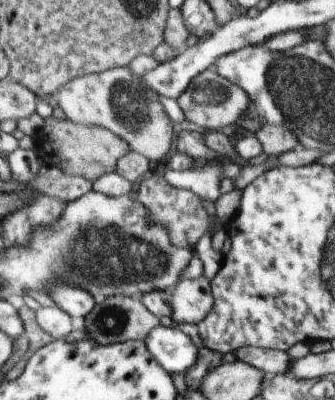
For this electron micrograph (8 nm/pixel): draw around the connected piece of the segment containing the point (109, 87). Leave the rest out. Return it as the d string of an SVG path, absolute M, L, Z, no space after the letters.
M130 66L81 76L61 87L57 93L59 107L68 119L76 124L99 126L115 132L128 141L132 151L143 154L153 165L170 152L177 130L175 125L174 131L174 121L164 112L158 96L160 94L136 76Z

